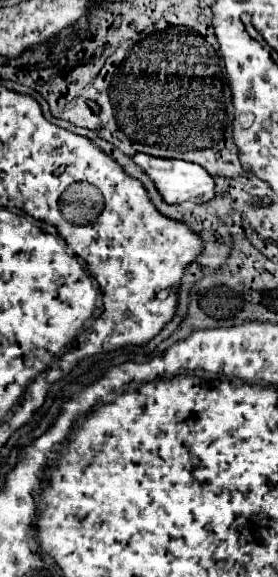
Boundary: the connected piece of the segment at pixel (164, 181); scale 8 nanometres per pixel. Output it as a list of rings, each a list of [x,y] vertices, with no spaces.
[[[135,154],[133,160],[149,174],[169,204],[209,202],[215,198],[215,178],[199,164],[149,154]]]

